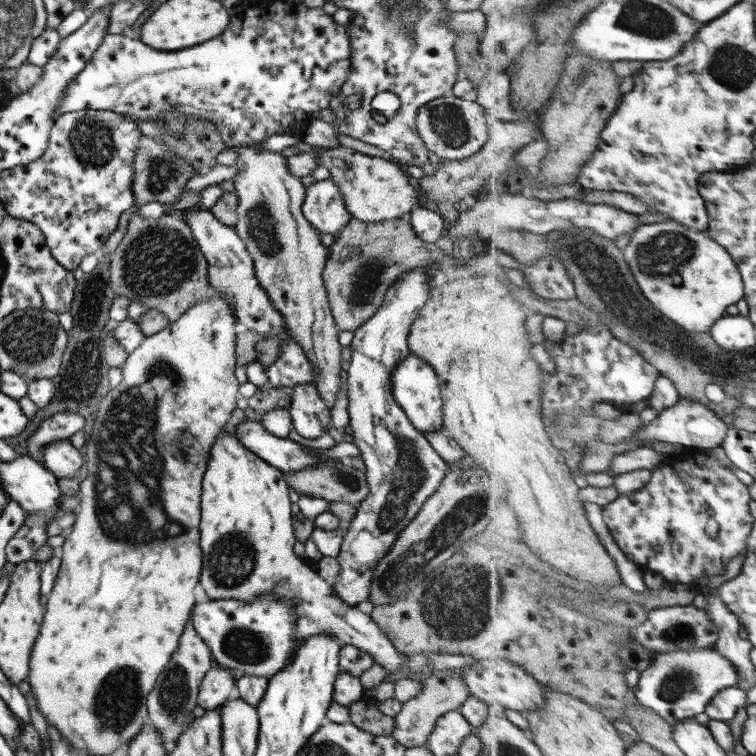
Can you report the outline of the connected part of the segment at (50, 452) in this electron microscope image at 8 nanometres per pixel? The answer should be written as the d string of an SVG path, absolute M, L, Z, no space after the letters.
M59 439L43 445L42 466L49 470L56 480L73 478L81 467L81 451L75 449L69 439Z

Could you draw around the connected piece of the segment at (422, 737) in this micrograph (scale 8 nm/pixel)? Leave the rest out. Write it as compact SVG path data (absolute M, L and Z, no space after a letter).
M458 670L431 673L425 678L421 692L401 704L401 710L392 718L393 729L388 736L404 748L419 747L426 743L426 737L432 732L437 718L457 710L467 698L468 693Z

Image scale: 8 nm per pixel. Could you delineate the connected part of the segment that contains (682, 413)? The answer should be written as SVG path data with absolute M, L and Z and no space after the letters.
M680 397L680 401L675 406L663 409L649 422L649 425L643 427L640 432L634 434L635 444L647 446L645 440L659 440L676 444L683 450L688 448L709 449L721 446L721 442L727 438L727 422L719 418L709 406L695 401Z

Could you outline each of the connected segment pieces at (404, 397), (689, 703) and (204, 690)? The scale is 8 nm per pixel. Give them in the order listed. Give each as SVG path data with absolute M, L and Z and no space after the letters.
M410 353L405 356L405 360L401 360L395 366L389 379L391 379L391 395L411 425L420 432L442 432L441 406L443 406L443 401L441 401L439 377L435 374L433 367L422 358Z
M715 644L657 653L649 669L640 676L640 682L634 691L641 704L655 710L675 728L677 723L685 719L706 713L707 706L721 690L738 687L741 682L740 668L725 657Z
M214 666L204 675L197 694L197 707L213 711L234 696L237 675L227 667Z

